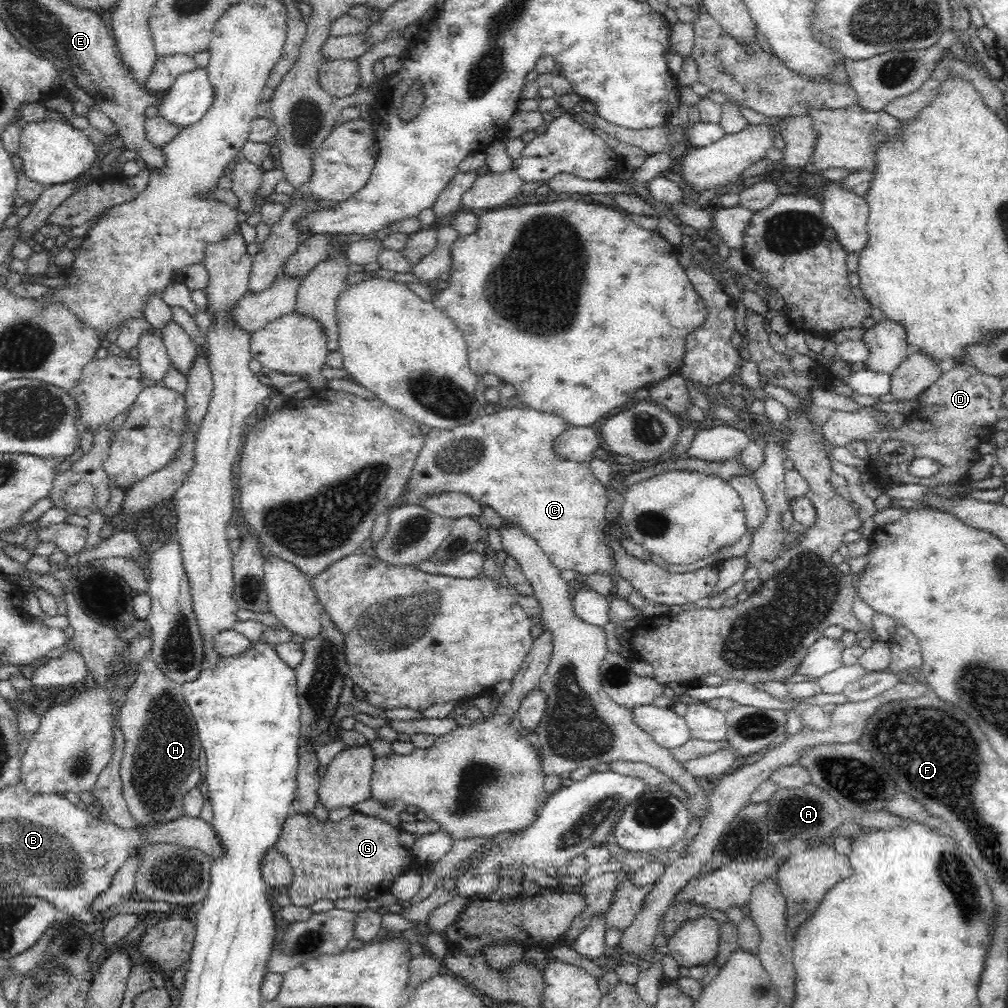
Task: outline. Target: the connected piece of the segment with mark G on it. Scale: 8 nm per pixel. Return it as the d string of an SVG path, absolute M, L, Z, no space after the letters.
M350 812L338 824L318 822L314 815L289 815L280 826L280 836L272 844L292 867L289 884L282 890L289 893L291 904L310 907L317 900L357 896L366 901L390 891L394 878L416 866L411 848L400 844L403 828L396 828L385 820Z

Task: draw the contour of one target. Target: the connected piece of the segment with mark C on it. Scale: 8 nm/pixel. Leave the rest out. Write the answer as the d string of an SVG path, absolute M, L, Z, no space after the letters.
M512 406L512 410L498 410L496 414L481 413L476 420L470 424L457 425L456 428L431 428L429 433L424 436L424 446L417 456L416 464L414 465L411 479L407 484L406 494L402 494L397 500L396 505L415 505L421 506L421 500L428 497L429 494L438 493L463 493L476 500L483 507L490 507L498 512L506 524L512 524L513 528L520 528L526 536L532 536L532 539L540 546L545 556L552 562L552 565L560 570L572 570L573 572L583 575L608 575L612 578L612 558L610 548L607 544L608 522L605 518L606 506L608 506L608 498L606 497L607 490L596 479L592 469L590 469L589 462L571 462L570 460L563 460L562 456L554 451L555 438L560 436L560 433L565 429L572 428L572 425L564 422L564 419L553 415L552 413L545 413L536 409L532 410L518 410L517 406Z

